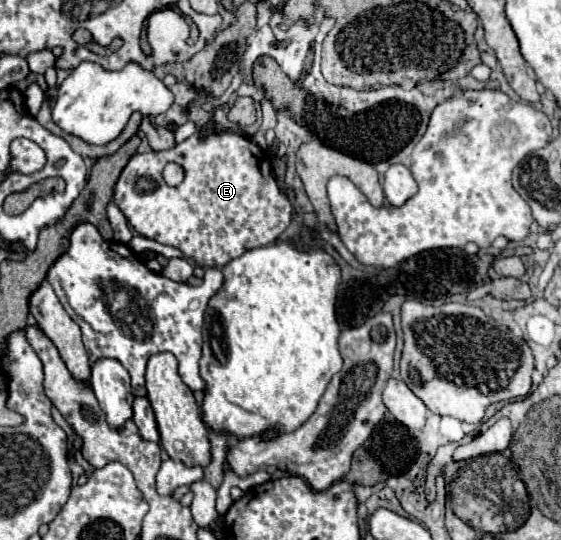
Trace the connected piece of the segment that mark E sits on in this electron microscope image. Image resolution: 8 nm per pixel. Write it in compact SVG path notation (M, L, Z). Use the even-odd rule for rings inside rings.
M220 131L208 137L192 135L170 151L136 153L128 161L116 183L114 201L126 215L128 223L140 235L180 249L186 259L194 261L200 267L224 267L230 259L242 255L242 251L248 251L250 247L274 243L292 219L292 205L276 185L268 153L254 145L250 139L244 139L244 135L234 131ZM170 161L182 165L186 171L184 181L176 187L170 187L162 179L162 169Z

